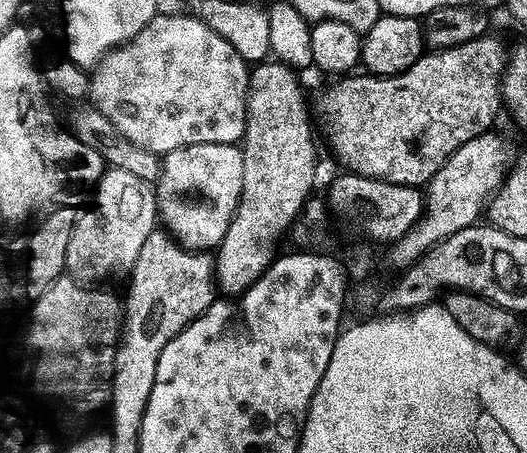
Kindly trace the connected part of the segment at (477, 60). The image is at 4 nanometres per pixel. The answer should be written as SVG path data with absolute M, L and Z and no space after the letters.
M492 35L480 36L478 40L470 40L464 44L458 44L452 48L446 48L440 52L431 50L420 56L413 66L409 66L401 74L396 76L373 76L370 74L351 74L340 79L319 100L319 108L323 111L323 120L327 123L327 140L331 143L331 152L344 164L348 173L357 176L368 176L374 180L388 180L390 184L409 184L412 186L426 185L428 180L437 174L437 170L453 155L465 142L469 142L475 136L482 136L488 131L487 128L495 120L499 108L501 112L501 77L505 67L505 56L499 53Z

